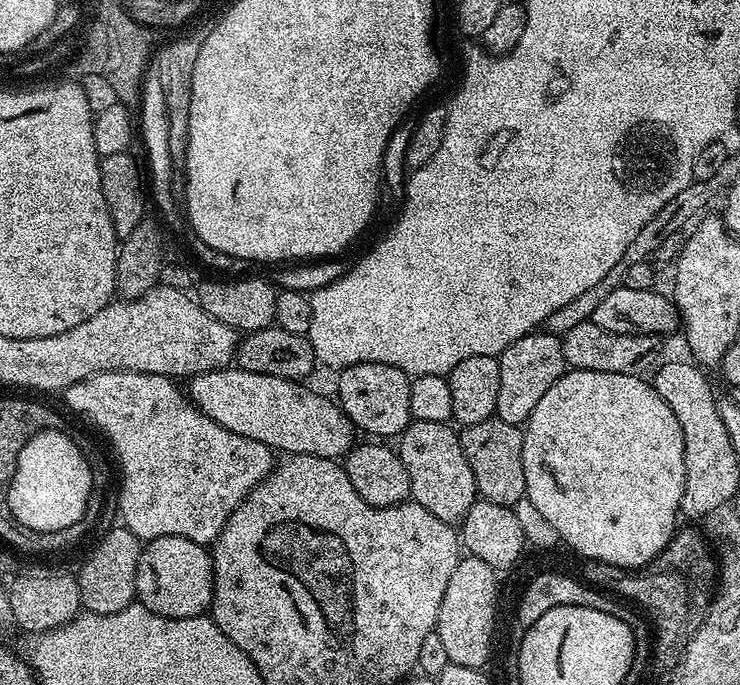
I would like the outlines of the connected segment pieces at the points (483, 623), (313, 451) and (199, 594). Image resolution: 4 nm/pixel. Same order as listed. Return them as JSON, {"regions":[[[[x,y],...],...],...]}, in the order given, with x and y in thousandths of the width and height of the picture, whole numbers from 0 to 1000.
{"regions":[[[[628,810],[614,826],[603,867],[597,867],[597,885],[592,885],[592,902],[586,921],[597,931],[607,969],[653,977],[659,958],[666,956],[670,917],[670,841],[672,831],[657,826],[651,815]]],[[[309,534],[261,549],[255,561],[259,562],[253,562],[253,577],[259,588],[273,599],[273,604],[289,610],[295,622],[305,622],[305,628],[316,628],[316,634],[327,634],[335,642],[354,645],[374,661],[419,663],[430,669],[454,672],[469,666],[477,653],[478,620],[465,603],[465,597],[453,582],[442,584],[435,574],[415,566],[418,564],[415,559],[370,552],[365,546],[343,546],[338,540]]],[[[220,782],[193,796],[184,839],[184,876],[208,896],[245,905],[274,899],[286,886],[286,807],[257,785]]]]}

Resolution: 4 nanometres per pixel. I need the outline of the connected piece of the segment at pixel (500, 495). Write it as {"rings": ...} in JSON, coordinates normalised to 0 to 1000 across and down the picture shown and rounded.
{"rings":[[[666,610],[657,616],[631,620],[620,632],[620,639],[624,663],[630,663],[630,674],[635,674],[635,686],[641,686],[643,717],[653,728],[673,733],[673,739],[685,742],[709,728],[714,711],[705,680],[708,626],[704,620]]]}

